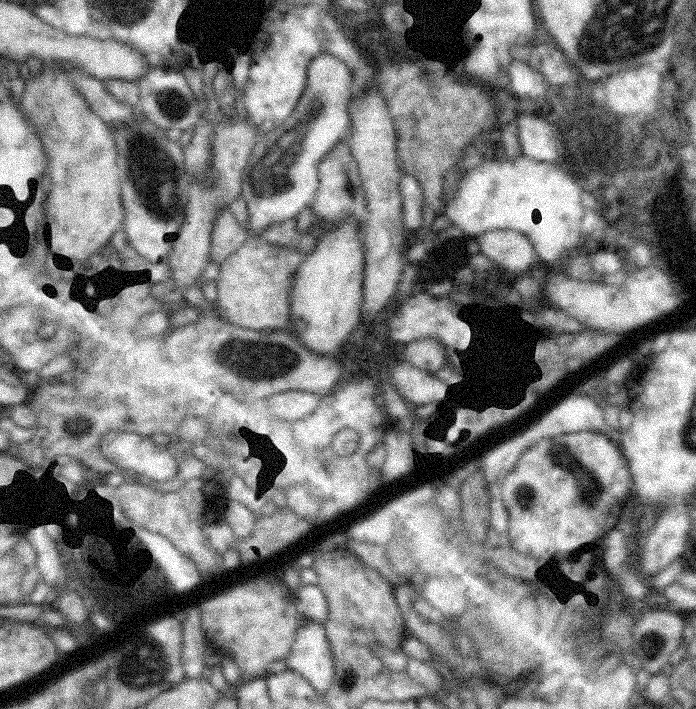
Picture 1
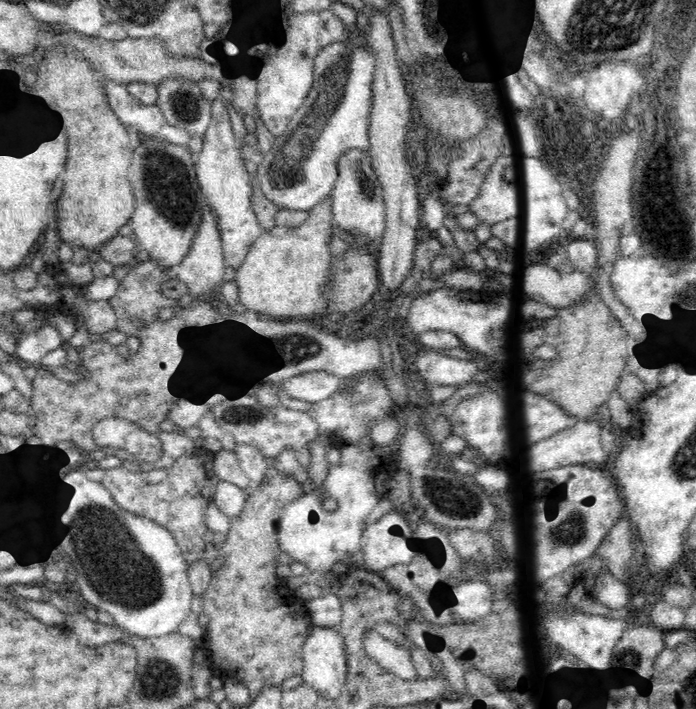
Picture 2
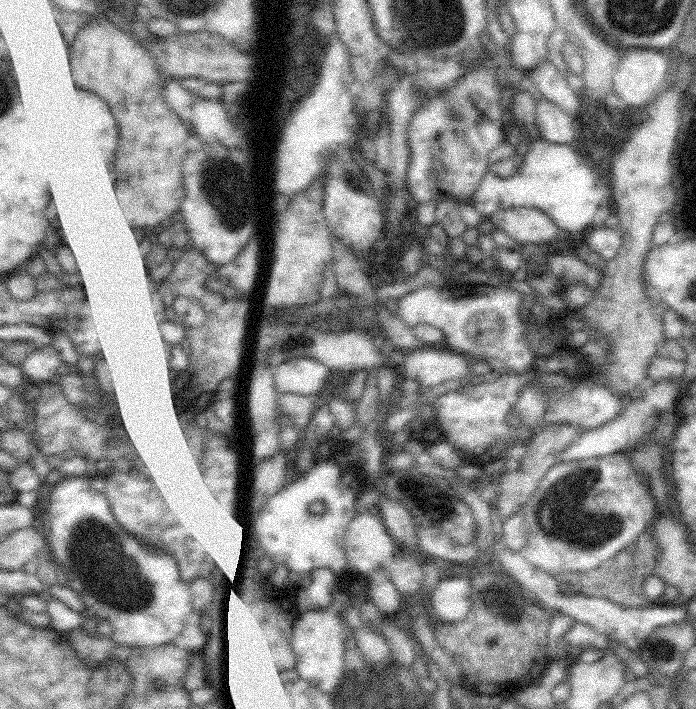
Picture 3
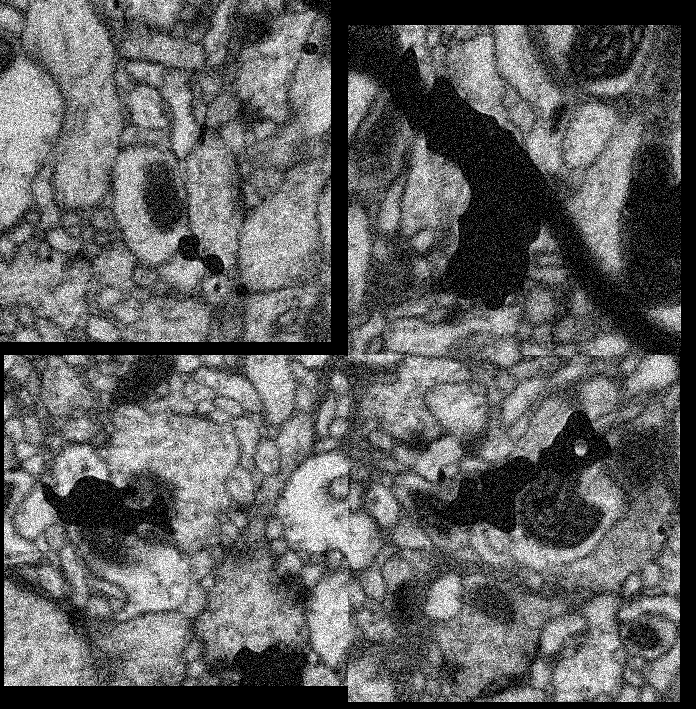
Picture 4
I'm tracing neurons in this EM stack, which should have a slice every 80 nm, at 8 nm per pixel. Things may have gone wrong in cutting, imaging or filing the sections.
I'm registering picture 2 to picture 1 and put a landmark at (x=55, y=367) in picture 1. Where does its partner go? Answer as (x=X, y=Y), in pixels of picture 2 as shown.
(x=47, y=353)

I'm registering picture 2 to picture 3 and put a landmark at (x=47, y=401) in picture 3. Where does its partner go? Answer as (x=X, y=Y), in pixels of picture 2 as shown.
(x=47, y=390)

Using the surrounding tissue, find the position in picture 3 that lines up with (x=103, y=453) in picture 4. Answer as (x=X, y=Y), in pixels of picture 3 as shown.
(x=102, y=488)

